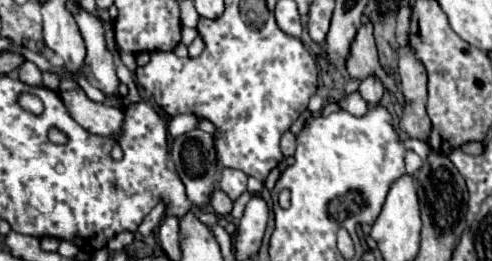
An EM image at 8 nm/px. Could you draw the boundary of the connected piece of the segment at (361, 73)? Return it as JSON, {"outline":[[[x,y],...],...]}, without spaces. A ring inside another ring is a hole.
{"outline":[[[363,16],[363,26],[359,28],[353,44],[351,44],[351,54],[347,60],[347,72],[353,78],[367,78],[371,74],[379,76],[385,84],[385,88],[393,94],[399,94],[397,84],[393,82],[391,76],[385,74],[385,70],[379,64],[379,56],[377,56],[377,48],[375,48],[375,38],[373,38],[373,24],[369,22],[367,16]]]}

